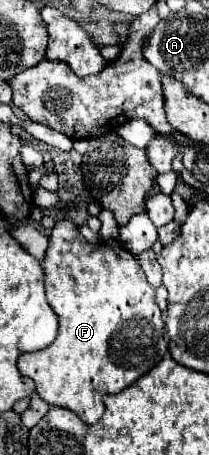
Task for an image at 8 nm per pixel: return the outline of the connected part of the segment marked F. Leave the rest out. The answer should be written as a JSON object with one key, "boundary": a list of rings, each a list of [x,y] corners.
{"boundary":[[[68,217],[56,221],[42,267],[46,273],[46,299],[58,315],[60,331],[54,343],[46,349],[22,353],[18,359],[18,369],[26,377],[34,379],[36,393],[44,397],[48,405],[68,407],[82,417],[84,423],[94,425],[104,415],[104,395],[118,393],[132,385],[138,377],[154,369],[168,353],[168,341],[164,337],[166,327],[160,309],[154,303],[156,289],[146,281],[144,271],[128,249],[124,249],[120,243],[110,245],[104,241],[100,241],[96,249],[94,243],[80,235],[78,225],[74,225]]]}

